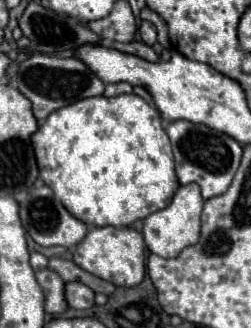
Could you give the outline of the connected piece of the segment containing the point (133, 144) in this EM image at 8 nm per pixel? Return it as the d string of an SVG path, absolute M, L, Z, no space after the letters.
M120 94L114 98L96 96L54 110L46 122L32 134L32 146L40 170L40 178L52 188L64 208L92 226L130 226L134 220L144 220L148 214L170 204L178 184L170 140L162 128L162 118L156 108L136 94Z

